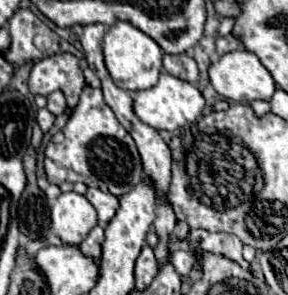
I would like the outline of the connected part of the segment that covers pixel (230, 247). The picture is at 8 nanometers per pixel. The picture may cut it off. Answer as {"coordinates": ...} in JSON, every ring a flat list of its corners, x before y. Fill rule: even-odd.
{"coordinates":[[193,229,189,233,189,243,193,243,201,251,211,251,211,253,221,253,233,261,237,261,241,267,255,275,250,269,250,265,242,257,243,243,229,233,209,233,203,229]]}

